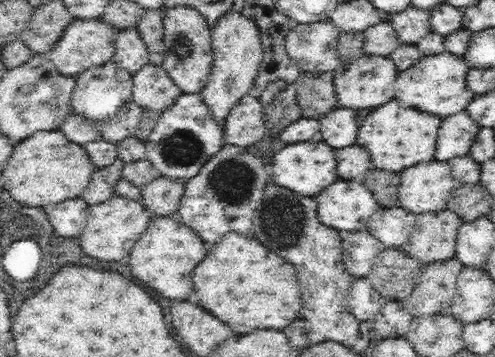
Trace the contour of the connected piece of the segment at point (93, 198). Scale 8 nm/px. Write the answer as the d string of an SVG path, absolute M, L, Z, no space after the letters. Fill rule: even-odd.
M118 158L110 166L98 168L92 174L82 198L88 205L97 205L115 197L115 186L123 173L122 161Z

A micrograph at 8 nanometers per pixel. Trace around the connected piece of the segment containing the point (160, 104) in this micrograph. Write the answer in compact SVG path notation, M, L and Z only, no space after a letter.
M146 64L133 77L133 101L144 109L161 113L184 94L163 65Z

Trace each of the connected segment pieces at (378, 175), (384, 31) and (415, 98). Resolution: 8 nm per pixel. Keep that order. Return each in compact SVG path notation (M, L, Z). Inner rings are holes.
M368 170L366 172L366 188L375 197L379 207L398 206L400 174L390 172L390 170Z
M389 20L370 26L364 32L365 43L363 53L389 57L400 48L401 42Z
M447 51L436 56L423 57L418 64L398 74L396 100L404 104L404 108L418 108L436 116L456 115L456 112L464 110L464 106L468 106L474 98L473 93L466 87L465 77L468 70L469 66L463 58L453 56Z

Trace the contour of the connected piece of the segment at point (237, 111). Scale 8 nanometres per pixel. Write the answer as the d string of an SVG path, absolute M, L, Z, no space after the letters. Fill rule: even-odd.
M243 96L232 108L231 113L224 129L225 142L246 148L261 140L269 132L267 114L259 98Z

